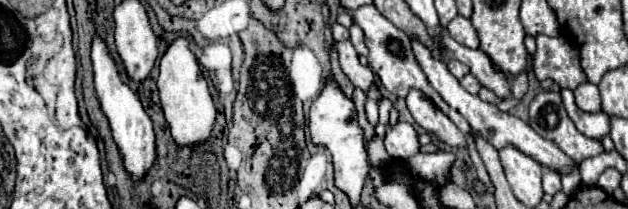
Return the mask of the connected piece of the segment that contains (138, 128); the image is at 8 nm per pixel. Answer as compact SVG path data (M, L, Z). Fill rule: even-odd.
M94 34L92 38L92 66L94 66L94 86L96 86L96 94L102 106L102 112L106 114L108 122L110 122L110 130L114 136L114 142L120 148L120 154L124 158L124 166L130 172L132 178L144 178L148 168L152 168L154 160L156 160L156 146L154 146L154 130L152 130L152 120L146 114L146 110L142 108L142 102L138 98L138 94L122 82L116 62L112 60L108 46L104 42L104 38L100 34Z

